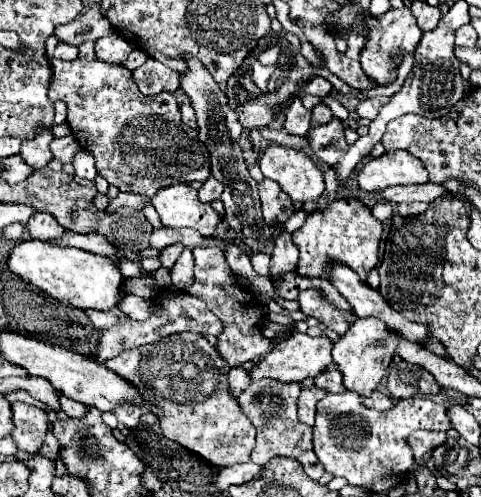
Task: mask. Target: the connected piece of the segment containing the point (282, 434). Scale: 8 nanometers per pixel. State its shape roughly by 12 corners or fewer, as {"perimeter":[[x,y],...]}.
{"perimeter":[[250,383],[238,403],[256,427],[252,461],[296,459],[318,481],[298,383]]}

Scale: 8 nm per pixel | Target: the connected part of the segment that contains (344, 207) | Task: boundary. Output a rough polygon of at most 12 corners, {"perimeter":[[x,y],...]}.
{"perimeter":[[338,199],[310,213],[292,241],[302,277],[330,279],[342,263],[366,283],[382,223]]}

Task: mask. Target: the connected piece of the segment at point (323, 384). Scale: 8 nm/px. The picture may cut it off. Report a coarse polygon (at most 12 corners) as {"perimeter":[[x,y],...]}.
{"perimeter":[[328,365],[316,375],[316,387],[330,393],[344,391],[340,371]]}

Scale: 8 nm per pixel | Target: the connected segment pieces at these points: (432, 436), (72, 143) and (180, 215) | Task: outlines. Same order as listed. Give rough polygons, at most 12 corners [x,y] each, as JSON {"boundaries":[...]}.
{"boundaries":[[[414,431],[408,445],[420,459],[432,447],[446,441],[446,433]],[[74,135],[54,137],[50,149],[56,159],[70,163],[80,151]],[[188,185],[160,189],[150,203],[164,227],[210,237],[220,221]]]}

